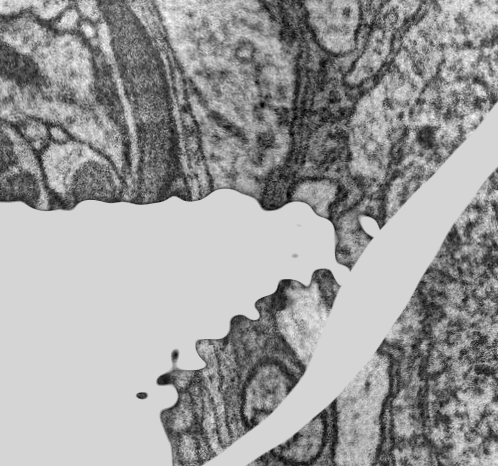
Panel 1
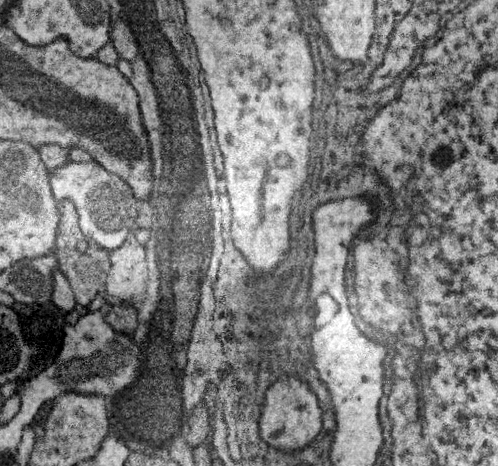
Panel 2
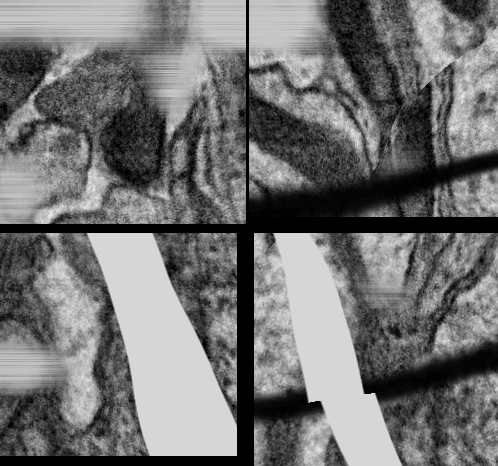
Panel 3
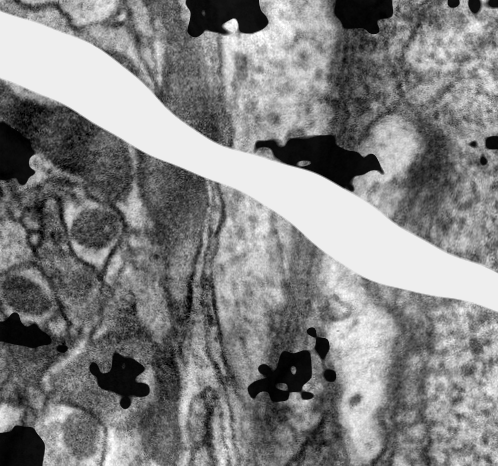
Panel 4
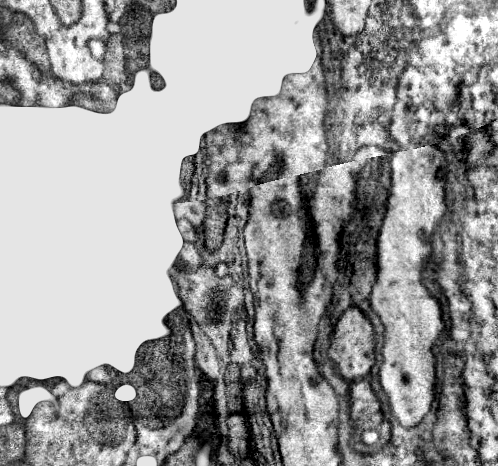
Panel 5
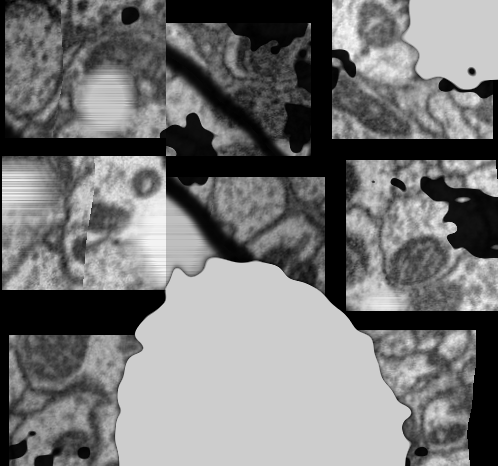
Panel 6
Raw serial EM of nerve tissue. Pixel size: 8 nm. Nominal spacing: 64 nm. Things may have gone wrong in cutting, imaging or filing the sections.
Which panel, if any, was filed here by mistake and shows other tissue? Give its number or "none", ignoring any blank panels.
6

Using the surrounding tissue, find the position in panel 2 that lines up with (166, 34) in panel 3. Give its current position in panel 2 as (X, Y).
(177, 323)

